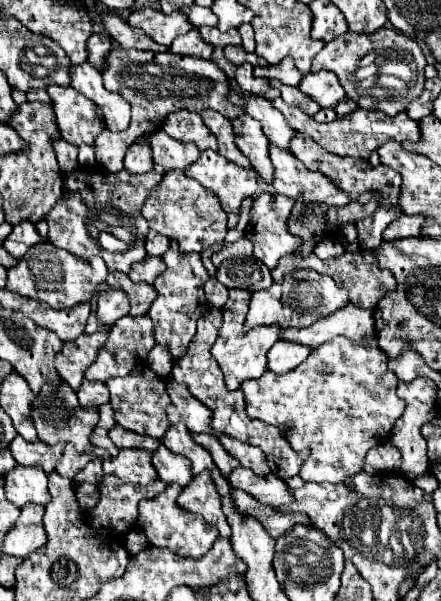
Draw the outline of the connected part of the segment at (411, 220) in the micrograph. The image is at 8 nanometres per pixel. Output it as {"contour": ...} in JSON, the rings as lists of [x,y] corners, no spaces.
{"contour":[[[400,215],[396,221],[392,221],[382,237],[384,241],[392,241],[392,239],[402,239],[402,237],[420,237],[420,227],[424,223],[424,217],[418,215]]]}

